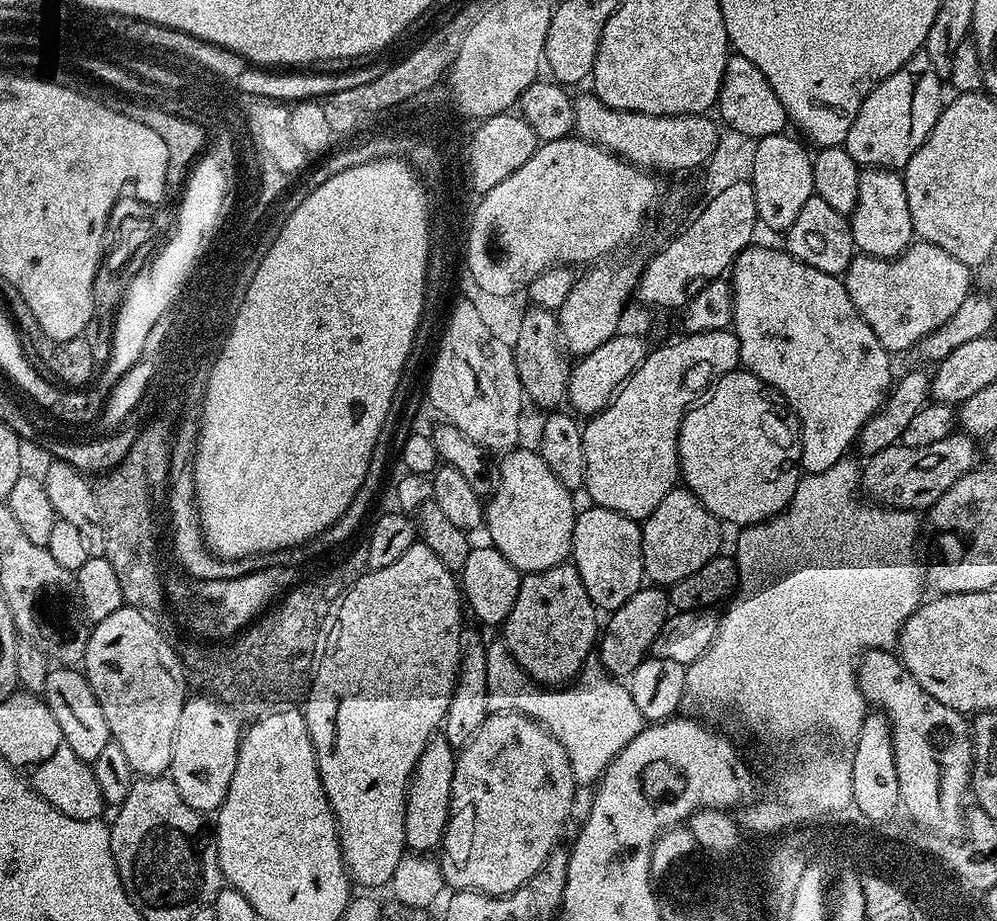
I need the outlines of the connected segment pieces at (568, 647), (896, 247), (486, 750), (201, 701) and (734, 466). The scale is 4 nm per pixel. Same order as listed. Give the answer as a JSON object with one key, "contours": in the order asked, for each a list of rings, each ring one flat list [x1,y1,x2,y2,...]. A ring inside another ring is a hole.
{"contours":[[[565,562,547,568,541,572,529,572,520,581,518,602,514,602,514,610,505,618,502,625,502,639,508,653,518,662,520,669,531,676,541,686,564,686,576,679,584,667,588,656,593,655,598,644,598,609,593,604,590,594,586,594,586,586,582,586,582,578,576,565]],[[864,168,858,178,858,202,856,209,852,211,850,223,852,225,852,237,861,253,877,256,883,260,891,260,894,256,901,256,914,240,910,202,906,202,906,186,903,175,891,168]],[[521,712,488,715,456,758,448,825,438,849,445,885,491,896,521,888,557,851,576,791,566,750,539,722]],[[203,694,185,700,178,718,178,730,174,730,174,754,170,779,178,786,182,802,196,812,212,814,220,807,230,790,230,778,234,778,234,766,238,762,238,750,242,739,242,724,227,704]],[[747,370,728,372,722,379,717,380,707,393,706,399,689,408,686,415,684,415,684,421,678,434,678,458,680,459,680,476,682,477,683,487,691,490,698,498,698,502,702,502,702,506,706,506,706,510,710,510,710,514,714,514,717,520,725,525,747,526,750,524,762,524,771,520,772,517,780,515,794,498,794,490,798,486,802,475,800,466,801,451,800,419,796,417,792,407,788,405,787,400,780,393,774,391,766,382,762,382,762,378,758,378,754,373]]]}

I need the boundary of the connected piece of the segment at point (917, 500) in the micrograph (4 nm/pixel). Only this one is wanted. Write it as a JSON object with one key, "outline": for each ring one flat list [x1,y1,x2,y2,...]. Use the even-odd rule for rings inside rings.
{"outline":[[951,434,928,446,906,446,897,442,886,446,886,450,878,450,878,454,867,461,868,465,863,465,860,477,863,495,885,508,931,508,938,498,942,498,942,494,946,494,946,490,950,490,950,486,954,486,954,482,958,482,958,478,977,467,977,441,967,434,959,435]]}

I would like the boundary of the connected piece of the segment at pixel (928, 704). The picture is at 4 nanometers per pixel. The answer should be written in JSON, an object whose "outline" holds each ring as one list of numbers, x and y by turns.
{"outline":[[870,648,863,656,859,657,858,667,856,669,856,681,858,686,862,690,864,697,868,699,869,705,875,706,879,711,884,713,886,719,888,719,888,725,892,727,892,741,894,742,894,766,898,770,898,790,900,791,900,802,903,808,903,811,908,811,906,814,908,820,915,820,917,822,924,821,924,824,928,824,928,827,940,829,940,832,954,833,957,832,957,824,959,824,959,811,960,811,960,795,965,794,969,791,971,782,972,782,972,729,970,727,969,721,966,719,965,713,954,710,953,708,947,708,942,706,942,702,938,702,938,698,930,698,930,694,926,694,926,690,922,690,922,686,918,686,918,682,914,682,914,678,910,674,910,670,906,670,906,666,901,662,899,655,895,651,885,650,883,648]]}

